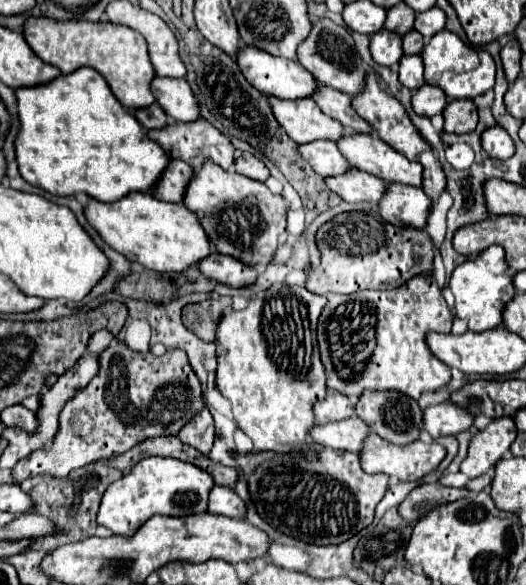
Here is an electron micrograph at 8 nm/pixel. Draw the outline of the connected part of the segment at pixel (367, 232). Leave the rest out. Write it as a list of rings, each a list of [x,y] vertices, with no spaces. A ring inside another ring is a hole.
[[[340,213],[318,229],[316,243],[320,263],[306,269],[306,289],[316,295],[350,295],[362,289],[396,289],[414,275],[432,273],[434,251],[430,235],[424,229],[386,223],[376,213]]]

